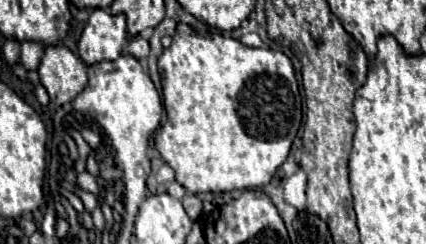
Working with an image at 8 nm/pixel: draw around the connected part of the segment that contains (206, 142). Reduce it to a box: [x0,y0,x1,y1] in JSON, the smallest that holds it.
[155,24,301,194]

